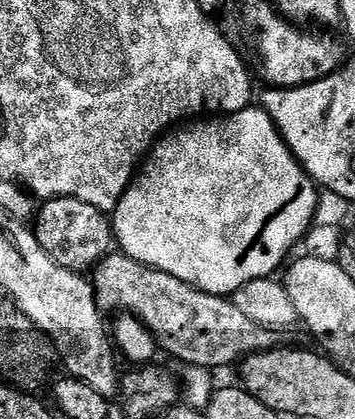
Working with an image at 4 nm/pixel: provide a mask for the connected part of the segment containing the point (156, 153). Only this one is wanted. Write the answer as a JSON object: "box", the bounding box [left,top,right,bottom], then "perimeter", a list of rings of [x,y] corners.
{"box":[112,106,319,298],"perimeter":[[[251,106],[239,112],[218,114],[213,118],[198,118],[167,131],[150,149],[148,159],[137,169],[136,175],[131,179],[130,187],[122,193],[118,206],[112,213],[113,235],[116,237],[117,247],[122,247],[119,249],[125,255],[146,265],[147,268],[159,268],[164,274],[172,274],[172,278],[180,278],[201,292],[230,298],[240,290],[240,286],[248,286],[248,282],[253,280],[273,277],[277,273],[274,271],[278,267],[281,269],[287,263],[286,255],[297,249],[302,237],[314,224],[319,195],[319,189],[314,181],[307,176],[297,158],[290,153],[290,147],[283,144],[281,134],[266,112],[260,106]]]}

